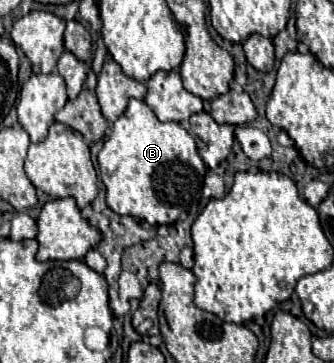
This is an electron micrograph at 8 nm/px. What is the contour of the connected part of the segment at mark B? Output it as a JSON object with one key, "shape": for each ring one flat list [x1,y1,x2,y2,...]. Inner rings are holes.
{"shape":[[129,100,127,112,113,122,113,132,105,139,97,156,99,174,107,188,107,206,121,216,147,220,153,226,173,224,201,196,207,166,199,156,201,142,189,134,179,122,159,122,143,100]]}

